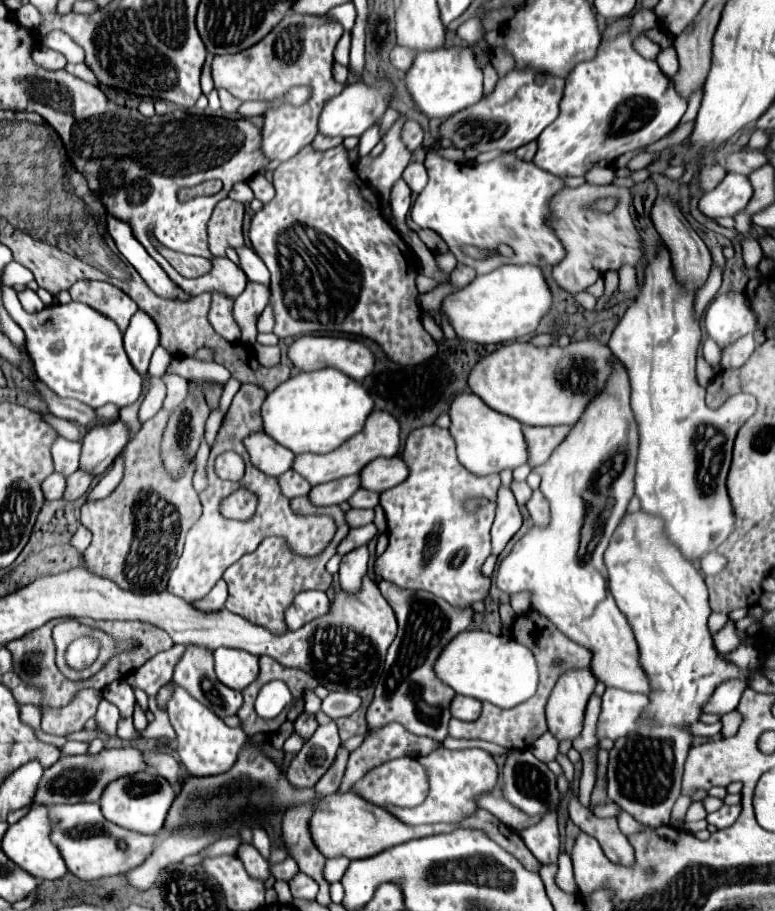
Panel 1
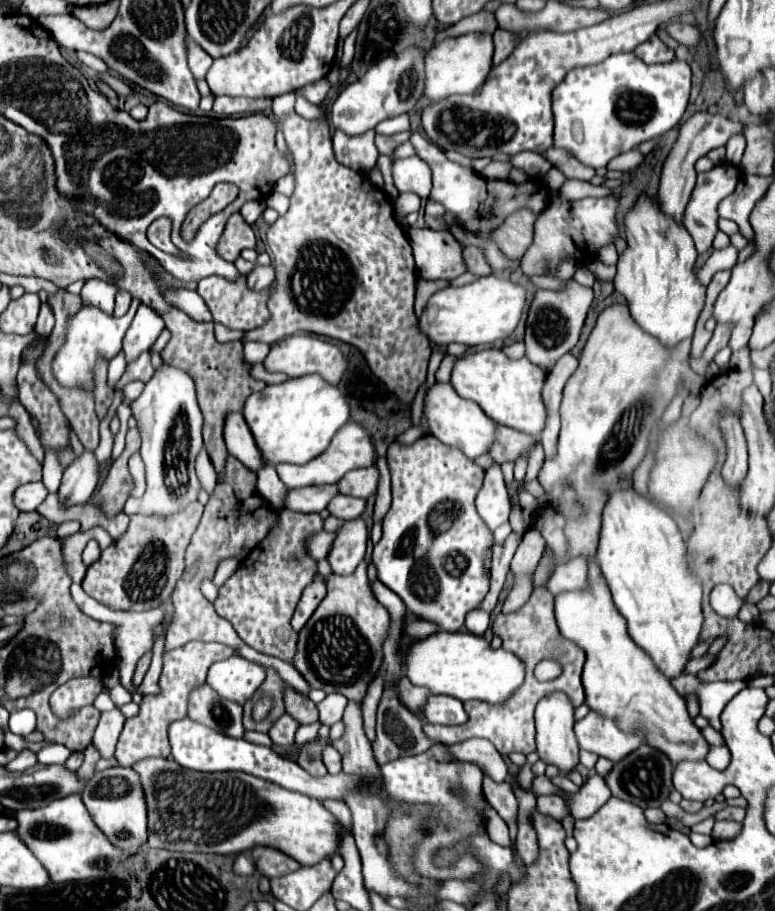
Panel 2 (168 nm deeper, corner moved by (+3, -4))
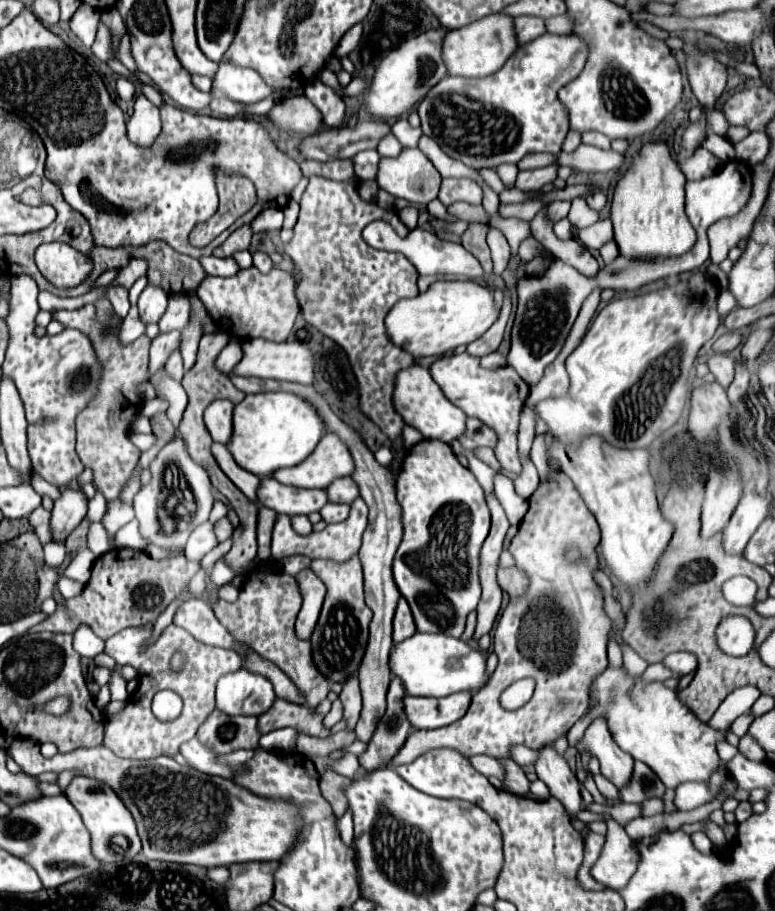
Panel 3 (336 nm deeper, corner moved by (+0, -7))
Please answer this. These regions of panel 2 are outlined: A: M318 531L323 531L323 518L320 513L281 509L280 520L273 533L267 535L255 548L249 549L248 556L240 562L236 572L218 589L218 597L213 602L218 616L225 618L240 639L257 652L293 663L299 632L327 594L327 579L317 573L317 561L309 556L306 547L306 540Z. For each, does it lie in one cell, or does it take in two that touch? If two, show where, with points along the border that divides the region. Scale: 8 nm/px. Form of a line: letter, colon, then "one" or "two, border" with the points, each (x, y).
A: two, border (316, 572), (314, 578), (301, 592), (290, 619), (291, 627), (298, 633)

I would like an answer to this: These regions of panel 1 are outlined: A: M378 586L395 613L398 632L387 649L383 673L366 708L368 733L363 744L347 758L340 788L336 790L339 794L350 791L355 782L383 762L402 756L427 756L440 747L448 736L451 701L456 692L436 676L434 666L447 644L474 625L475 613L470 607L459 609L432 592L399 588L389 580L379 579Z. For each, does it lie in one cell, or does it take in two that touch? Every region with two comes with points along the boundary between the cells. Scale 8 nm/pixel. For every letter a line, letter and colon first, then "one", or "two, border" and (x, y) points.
A: two, border (368, 732), (377, 730), (387, 723), (398, 722), (408, 731), (430, 737), (440, 744)

